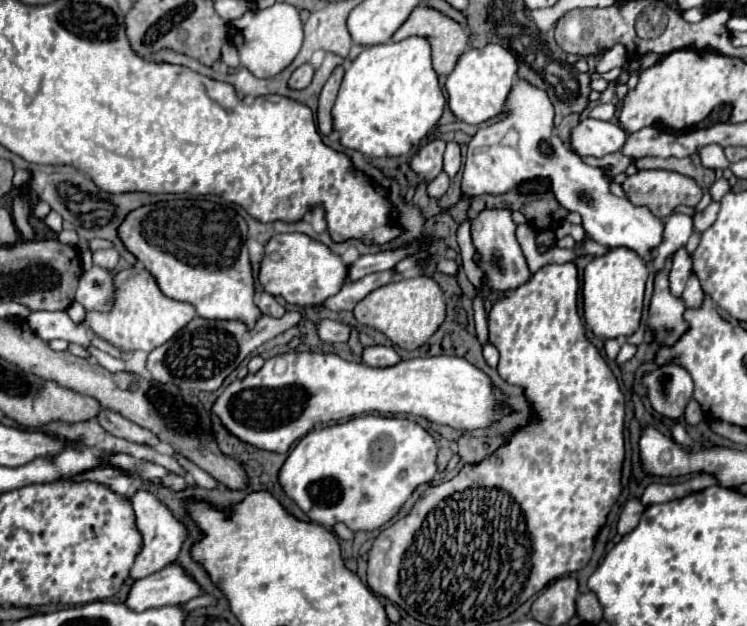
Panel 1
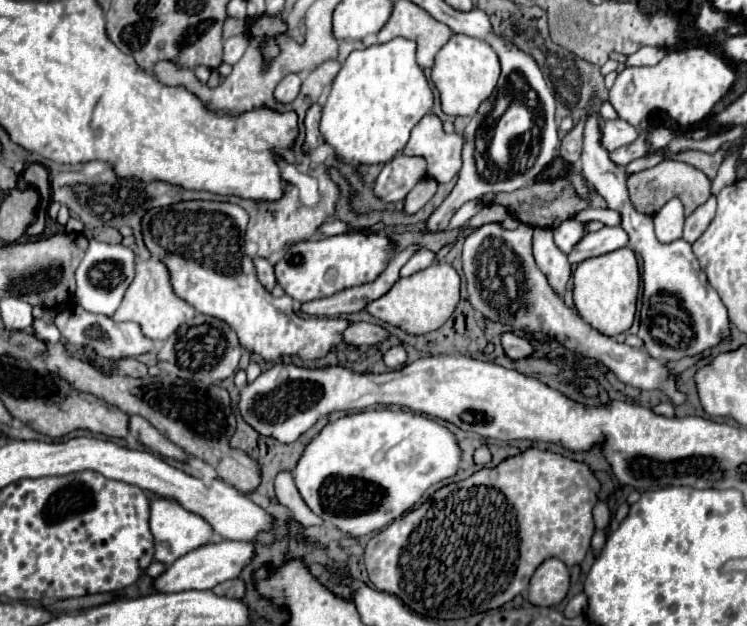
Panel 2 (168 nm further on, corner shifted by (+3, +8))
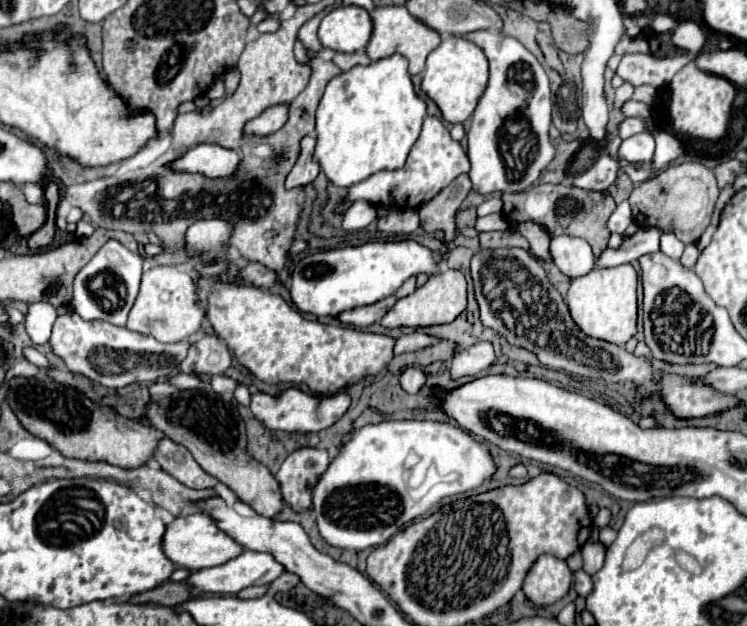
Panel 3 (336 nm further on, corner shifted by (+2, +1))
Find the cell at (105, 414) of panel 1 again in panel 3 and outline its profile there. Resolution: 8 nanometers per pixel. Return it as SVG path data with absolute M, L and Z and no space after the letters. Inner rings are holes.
M168 437L160 441L160 447L156 449L156 461L166 473L190 489L214 489L218 485L218 479L208 475L184 445L178 445Z

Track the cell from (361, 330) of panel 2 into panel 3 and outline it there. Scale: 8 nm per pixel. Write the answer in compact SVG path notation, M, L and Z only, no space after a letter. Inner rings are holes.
M426 333L404 335L404 337L396 339L396 351L394 351L394 353L398 355L398 353L404 353L404 351L418 351L418 349L424 349L424 347L428 347L428 345L434 345L436 341L440 341L440 339L430 337L430 335L426 335Z

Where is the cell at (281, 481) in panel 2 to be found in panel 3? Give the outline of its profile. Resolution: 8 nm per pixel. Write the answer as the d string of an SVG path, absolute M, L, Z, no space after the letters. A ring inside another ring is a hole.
M304 447L290 453L276 475L282 485L284 501L296 511L306 511L312 503L312 489L328 465L330 457L326 449Z

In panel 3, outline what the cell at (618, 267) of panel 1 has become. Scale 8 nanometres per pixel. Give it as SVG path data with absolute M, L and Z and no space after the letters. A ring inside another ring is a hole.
M632 265L594 269L588 275L574 279L566 295L566 303L574 323L594 339L602 339L614 345L624 345L630 337L636 335L636 321L638 321L636 285L638 285L638 275Z

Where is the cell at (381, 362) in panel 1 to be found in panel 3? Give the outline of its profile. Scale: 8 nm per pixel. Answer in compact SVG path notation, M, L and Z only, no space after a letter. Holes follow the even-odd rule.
M408 367L408 369L404 369L400 373L400 385L402 385L402 389L406 393L414 395L426 385L426 375L424 375L424 371L420 367Z

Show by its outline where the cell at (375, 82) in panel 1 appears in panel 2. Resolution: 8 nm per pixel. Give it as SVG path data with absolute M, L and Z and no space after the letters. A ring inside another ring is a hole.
M393 38L385 44L373 44L363 50L349 54L339 74L333 80L327 102L323 104L321 116L321 134L327 144L333 146L337 156L345 162L359 164L385 164L403 152L409 134L419 120L429 114L433 108L433 92L429 80L423 74L423 68L417 64L417 44L407 38Z

